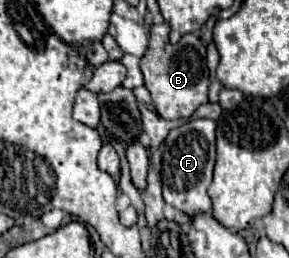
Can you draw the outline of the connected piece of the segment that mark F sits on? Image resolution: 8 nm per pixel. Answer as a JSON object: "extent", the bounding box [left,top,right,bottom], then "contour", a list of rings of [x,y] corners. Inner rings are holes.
{"extent":[162,120,216,216],"contour":[[[188,120],[186,124],[174,128],[162,144],[162,190],[166,204],[186,212],[190,216],[198,212],[210,214],[212,202],[206,194],[212,182],[212,170],[216,162],[216,142],[214,142],[214,120]]]}

